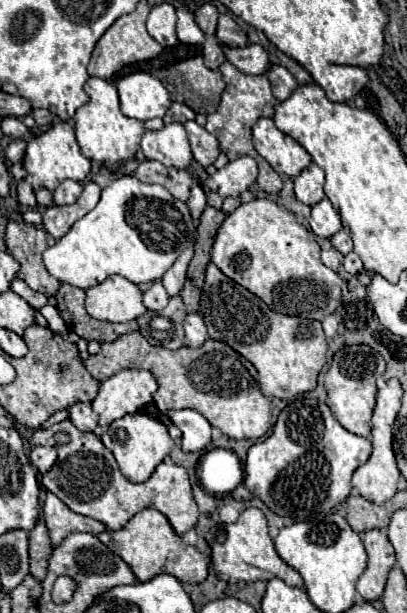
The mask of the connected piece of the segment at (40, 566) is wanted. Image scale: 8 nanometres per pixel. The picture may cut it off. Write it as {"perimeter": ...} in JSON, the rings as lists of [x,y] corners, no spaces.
{"perimeter":[[[38,522],[34,530],[28,534],[30,540],[30,574],[42,582],[48,568],[48,558],[52,554],[52,544],[48,538],[48,528],[44,522]]]}

